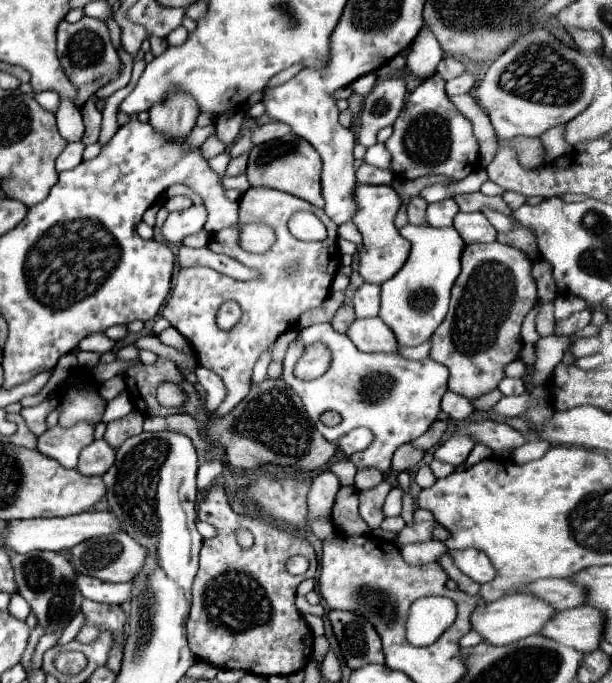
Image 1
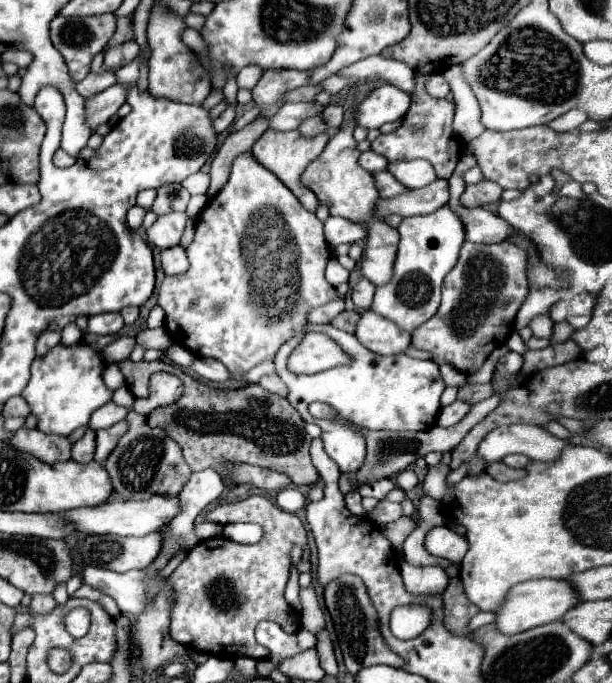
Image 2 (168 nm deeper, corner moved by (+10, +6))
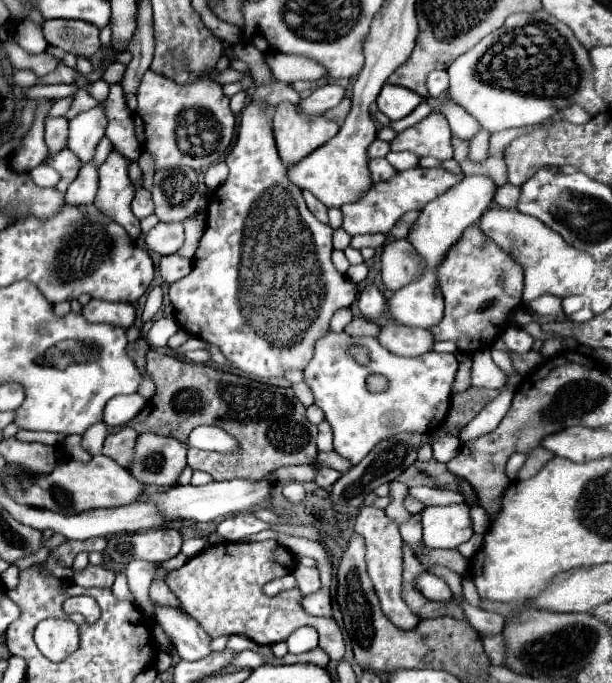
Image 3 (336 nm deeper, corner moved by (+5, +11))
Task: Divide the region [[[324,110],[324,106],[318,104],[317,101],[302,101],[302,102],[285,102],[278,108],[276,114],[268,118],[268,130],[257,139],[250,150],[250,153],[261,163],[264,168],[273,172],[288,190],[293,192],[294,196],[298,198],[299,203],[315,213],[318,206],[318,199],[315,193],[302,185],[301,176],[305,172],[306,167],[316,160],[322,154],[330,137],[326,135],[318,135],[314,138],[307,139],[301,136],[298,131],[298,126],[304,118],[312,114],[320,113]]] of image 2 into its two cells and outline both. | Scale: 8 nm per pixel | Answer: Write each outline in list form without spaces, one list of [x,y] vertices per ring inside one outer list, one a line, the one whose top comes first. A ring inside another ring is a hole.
[[[317,101],[285,102],[278,108],[276,114],[268,118],[268,129],[275,131],[296,130],[304,118],[320,113],[324,106]]]
[[[268,129],[253,144],[250,153],[257,159],[257,162],[261,163],[269,172],[273,172],[283,182],[286,188],[293,192],[294,196],[298,198],[299,203],[305,209],[315,213],[318,206],[317,196],[315,196],[315,193],[310,188],[302,185],[301,176],[305,172],[306,167],[322,154],[322,150],[325,149],[329,139],[330,137],[326,135],[318,135],[314,138],[307,139],[301,136],[298,129],[289,131]]]

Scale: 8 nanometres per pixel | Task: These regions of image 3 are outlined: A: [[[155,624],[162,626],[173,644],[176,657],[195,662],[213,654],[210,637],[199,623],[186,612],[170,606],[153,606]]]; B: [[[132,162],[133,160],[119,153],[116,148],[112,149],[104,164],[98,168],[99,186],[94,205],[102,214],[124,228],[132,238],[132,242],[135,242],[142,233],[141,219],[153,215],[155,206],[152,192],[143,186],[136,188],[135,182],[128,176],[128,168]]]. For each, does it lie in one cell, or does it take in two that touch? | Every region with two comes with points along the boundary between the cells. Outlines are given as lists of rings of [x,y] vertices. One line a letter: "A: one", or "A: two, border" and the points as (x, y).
A: one
B: two, border (137, 188), (130, 208), (140, 220)

